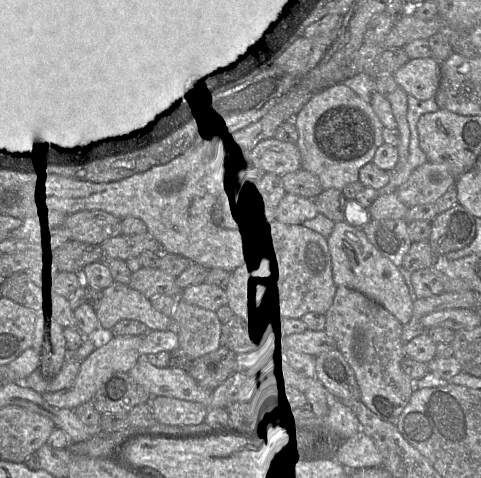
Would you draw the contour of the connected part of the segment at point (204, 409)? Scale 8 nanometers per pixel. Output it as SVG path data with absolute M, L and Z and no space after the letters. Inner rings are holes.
M152 397L149 401L158 423L170 426L191 426L205 422L209 407L172 397Z

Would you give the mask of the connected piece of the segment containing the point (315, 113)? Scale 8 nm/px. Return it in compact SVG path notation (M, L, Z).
M344 83L334 85L314 95L293 119L293 122L299 134L296 145L301 156L301 168L316 175L323 190L343 190L346 185L359 181L360 169L373 161L378 147L384 144L385 127L374 112L372 105L360 98Z

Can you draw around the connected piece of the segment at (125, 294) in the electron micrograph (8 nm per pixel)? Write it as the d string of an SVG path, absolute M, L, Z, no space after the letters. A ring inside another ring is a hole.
M114 282L104 289L95 311L100 327L107 330L112 330L121 320L141 322L149 331L166 331L173 328L172 317L158 311L152 300L126 284Z

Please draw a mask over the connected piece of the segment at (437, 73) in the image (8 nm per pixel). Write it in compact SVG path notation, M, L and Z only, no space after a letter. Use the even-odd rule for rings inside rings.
M432 57L410 59L394 78L408 95L425 101L435 97L441 77L441 64Z

